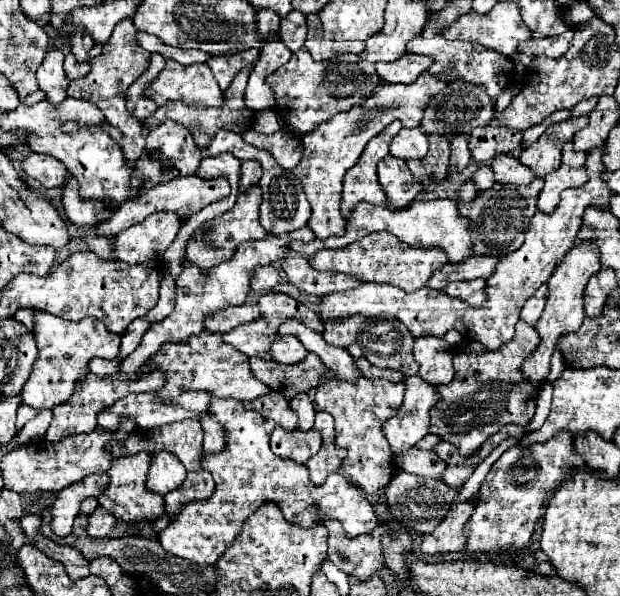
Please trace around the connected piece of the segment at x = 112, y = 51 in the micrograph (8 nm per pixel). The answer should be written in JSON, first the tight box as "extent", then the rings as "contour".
{"extent":[67,19,151,167],"contour":[[[123,19],[115,25],[115,31],[111,35],[111,39],[103,45],[103,53],[99,57],[95,57],[91,61],[91,71],[85,79],[75,79],[69,83],[67,87],[67,95],[75,97],[75,99],[87,99],[95,105],[99,105],[99,109],[103,111],[105,119],[109,125],[117,127],[121,131],[121,151],[125,155],[125,159],[129,159],[131,167],[133,163],[139,159],[139,155],[143,153],[145,147],[145,135],[143,129],[139,127],[139,123],[131,117],[131,113],[125,109],[125,91],[127,87],[139,79],[139,75],[149,67],[149,59],[151,53],[145,51],[139,43],[137,43],[137,27],[133,25],[131,19]]]}

